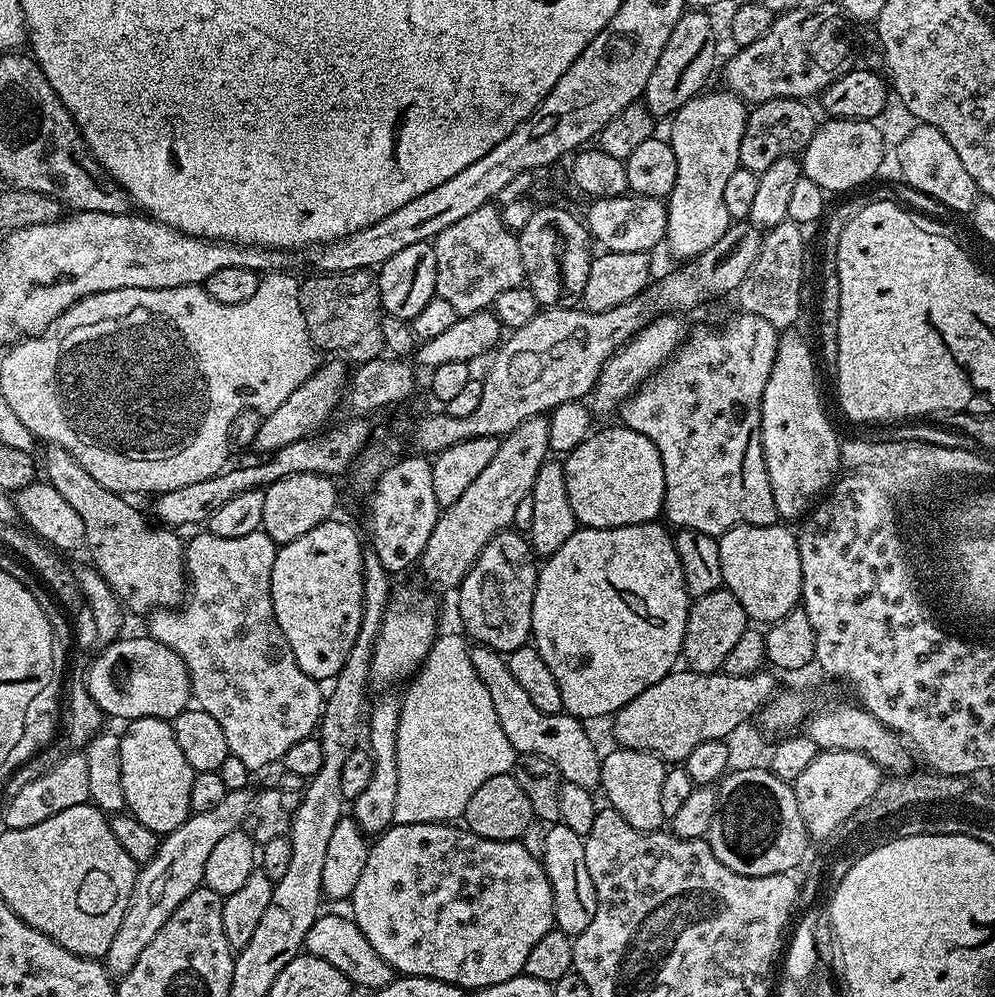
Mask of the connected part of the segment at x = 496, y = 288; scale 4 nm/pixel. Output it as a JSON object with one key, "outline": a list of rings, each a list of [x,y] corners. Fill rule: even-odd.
{"outline":[[[484,204],[474,214],[454,222],[454,226],[446,226],[436,235],[432,249],[438,262],[436,294],[454,306],[457,317],[491,309],[502,290],[525,283],[517,233],[504,225],[500,208],[492,204]]]}

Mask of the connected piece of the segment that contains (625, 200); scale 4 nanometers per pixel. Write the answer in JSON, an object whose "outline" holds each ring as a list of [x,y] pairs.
{"outline":[[[625,194],[604,199],[593,199],[588,208],[586,225],[591,239],[606,252],[651,253],[665,243],[668,234],[668,206],[653,196]]]}

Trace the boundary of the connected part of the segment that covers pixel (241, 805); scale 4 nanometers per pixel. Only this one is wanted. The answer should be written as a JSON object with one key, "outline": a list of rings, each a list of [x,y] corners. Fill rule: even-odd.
{"outline":[[[251,787],[234,789],[222,798],[217,807],[205,812],[193,812],[178,830],[167,833],[160,841],[154,858],[146,862],[136,873],[136,881],[130,894],[130,902],[126,914],[122,914],[122,926],[118,926],[118,934],[114,934],[114,942],[110,942],[110,950],[102,958],[109,976],[119,978],[134,970],[134,962],[142,955],[142,950],[154,942],[154,934],[166,926],[166,918],[194,894],[196,888],[204,883],[206,862],[214,850],[214,842],[226,838],[226,834],[237,831],[245,823],[251,809],[254,792]]]}

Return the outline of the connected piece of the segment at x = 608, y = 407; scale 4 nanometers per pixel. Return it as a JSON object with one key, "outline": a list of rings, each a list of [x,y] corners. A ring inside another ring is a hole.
{"outline":[[[665,314],[656,317],[646,327],[637,332],[631,340],[624,343],[624,347],[617,350],[609,360],[600,367],[600,373],[596,379],[596,387],[590,393],[590,407],[593,413],[615,413],[620,405],[648,379],[653,376],[661,366],[667,364],[676,355],[686,336],[686,327],[679,315]]]}

